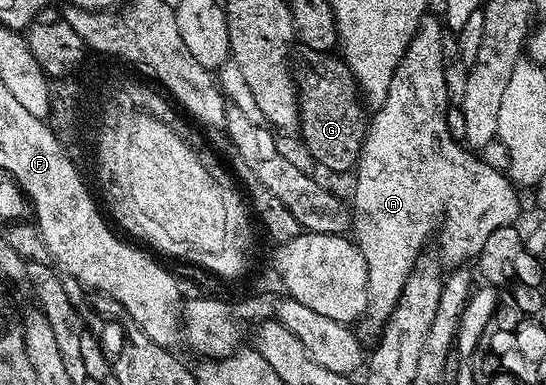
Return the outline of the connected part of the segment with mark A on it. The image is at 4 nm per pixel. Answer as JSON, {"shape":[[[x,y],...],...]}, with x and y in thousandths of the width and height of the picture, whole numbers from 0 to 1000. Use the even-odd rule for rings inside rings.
{"shape":[[[789,42],[775,44],[766,78],[755,94],[725,187],[718,218],[711,218],[711,249],[703,270],[683,288],[670,332],[670,361],[648,462],[648,530],[645,525],[645,597],[656,605],[652,636],[667,665],[674,696],[674,790],[668,823],[687,852],[714,829],[714,813],[736,766],[740,738],[758,701],[767,665],[782,647],[780,626],[802,597],[802,629],[810,636],[806,670],[811,683],[846,686],[852,670],[874,673],[894,613],[908,592],[940,587],[949,566],[949,504],[940,473],[918,439],[896,431],[870,392],[844,366],[828,358],[817,319],[821,257],[813,208],[813,68]]]}

